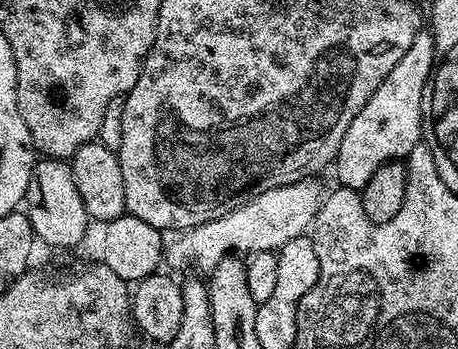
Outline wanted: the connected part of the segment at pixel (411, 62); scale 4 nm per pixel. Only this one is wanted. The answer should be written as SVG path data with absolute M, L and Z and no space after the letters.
M426 30L418 32L416 38L412 38L412 46L408 46L404 58L388 70L388 78L380 82L372 98L364 102L360 114L352 118L352 126L348 126L344 142L340 142L332 171L338 175L337 183L341 187L362 189L376 170L390 161L409 157L411 150L423 139L422 99L435 63L433 35Z

